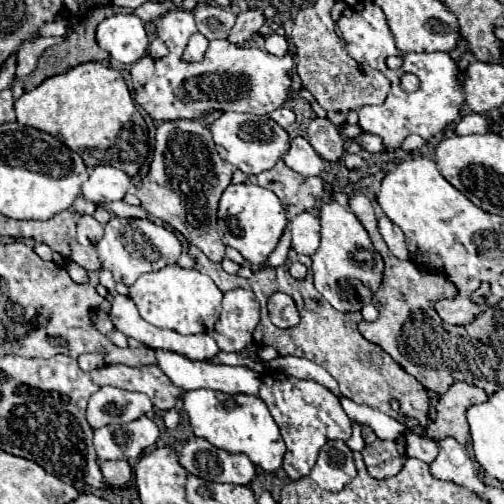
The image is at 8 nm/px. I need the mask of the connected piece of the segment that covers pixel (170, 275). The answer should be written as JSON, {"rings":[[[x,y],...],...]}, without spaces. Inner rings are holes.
{"rings":[[[168,265],[166,269],[138,277],[130,287],[130,299],[136,303],[144,321],[160,329],[172,329],[180,335],[212,333],[222,311],[222,291],[214,281],[198,269],[182,269],[178,265]]]}

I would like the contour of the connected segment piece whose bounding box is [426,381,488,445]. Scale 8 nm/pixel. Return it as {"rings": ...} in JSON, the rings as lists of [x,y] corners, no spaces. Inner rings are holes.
{"rings":[[[456,381],[438,401],[436,405],[436,421],[430,421],[426,433],[434,439],[454,437],[458,443],[466,445],[470,437],[470,427],[466,421],[466,409],[472,403],[486,401],[488,395],[484,389],[476,385],[466,385],[464,381]]]}

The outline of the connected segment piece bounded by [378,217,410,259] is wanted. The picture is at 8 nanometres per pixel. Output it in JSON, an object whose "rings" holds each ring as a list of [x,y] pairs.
{"rings":[[[382,217],[378,221],[378,229],[380,229],[380,235],[384,237],[386,245],[390,247],[390,251],[398,257],[398,259],[408,259],[410,253],[406,249],[406,243],[404,243],[404,233],[400,227],[396,227],[390,219]]]}

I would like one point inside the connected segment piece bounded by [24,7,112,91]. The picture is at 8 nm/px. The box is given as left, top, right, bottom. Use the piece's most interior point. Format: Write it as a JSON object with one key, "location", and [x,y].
{"location":[81,47]}

